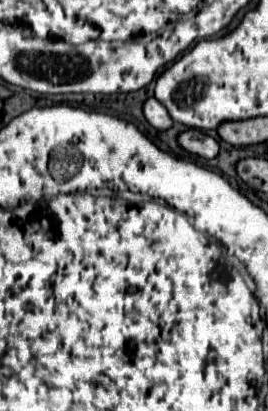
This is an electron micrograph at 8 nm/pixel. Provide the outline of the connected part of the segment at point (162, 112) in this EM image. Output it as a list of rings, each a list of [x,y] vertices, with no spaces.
[[[149,97],[143,105],[143,113],[145,113],[145,119],[155,127],[155,129],[171,129],[173,127],[173,119],[169,115],[169,111],[155,99],[155,97]]]

